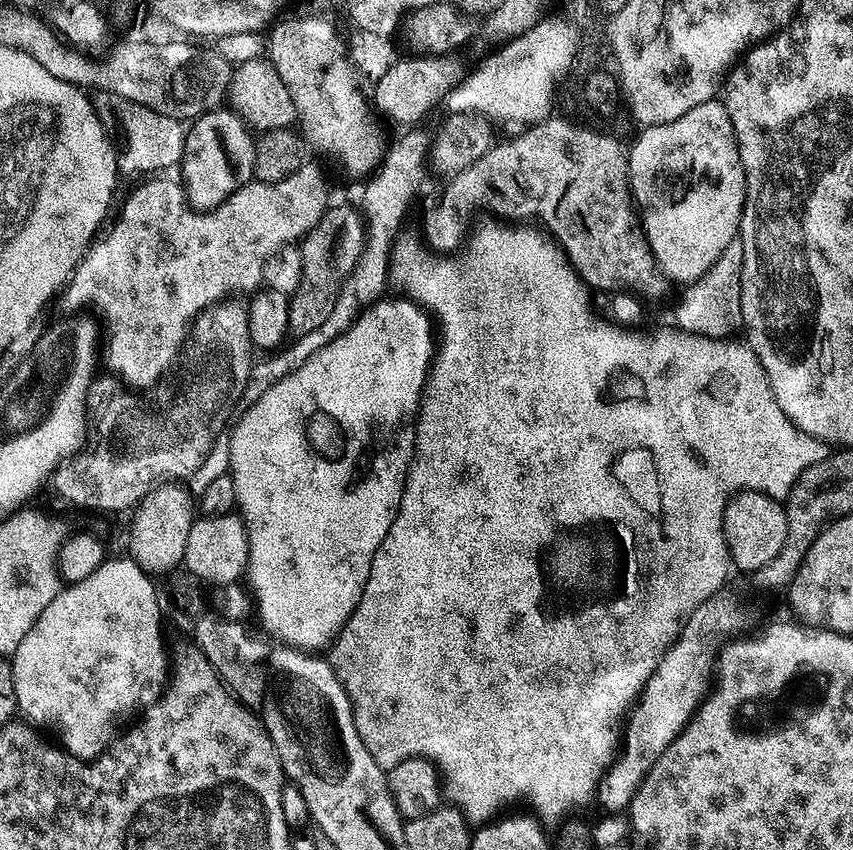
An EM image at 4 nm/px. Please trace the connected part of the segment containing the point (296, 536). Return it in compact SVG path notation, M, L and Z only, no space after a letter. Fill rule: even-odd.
M381 298L364 309L341 336L322 346L322 350L318 350L310 362L298 366L294 374L274 382L274 386L270 386L270 390L266 390L266 394L262 394L262 398L258 398L258 402L254 402L254 406L239 417L230 432L229 466L236 508L248 530L246 584L258 603L258 620L260 616L265 630L276 632L275 639L290 648L320 650L323 644L324 647L331 645L342 625L350 618L354 606L358 606L370 574L370 562L382 538L390 534L390 526L400 509L408 468L412 464L412 455L416 453L416 418L420 414L420 398L424 395L434 361L434 324L429 313L419 304L413 304L407 298L388 299Z

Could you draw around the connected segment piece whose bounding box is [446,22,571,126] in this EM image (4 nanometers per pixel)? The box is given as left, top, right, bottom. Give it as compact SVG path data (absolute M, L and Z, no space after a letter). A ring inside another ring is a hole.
M552 22L546 24L544 26L532 26L527 29L521 36L513 36L511 39L507 41L503 46L505 48L500 48L497 52L492 52L488 57L485 58L484 61L481 62L480 65L477 66L476 69L473 70L472 73L469 74L468 77L465 78L464 81L461 82L460 85L457 86L456 89L449 91L446 96L446 102L448 98L449 109L452 112L474 112L481 116L487 116L489 120L493 122L499 122L499 120L513 120L514 123L520 124L519 126L531 126L547 117L549 115L548 112L552 108L552 95L557 95L558 89L554 85L553 81L557 78L557 75L562 71L565 67L565 64L568 64L568 56L571 56L570 48L567 40L564 38L564 31L559 29L556 22Z

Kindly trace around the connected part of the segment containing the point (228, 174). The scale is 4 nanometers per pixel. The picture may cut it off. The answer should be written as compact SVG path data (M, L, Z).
M235 111L208 112L191 121L184 133L184 157L178 165L188 203L197 210L217 208L230 194L253 179L256 140Z

